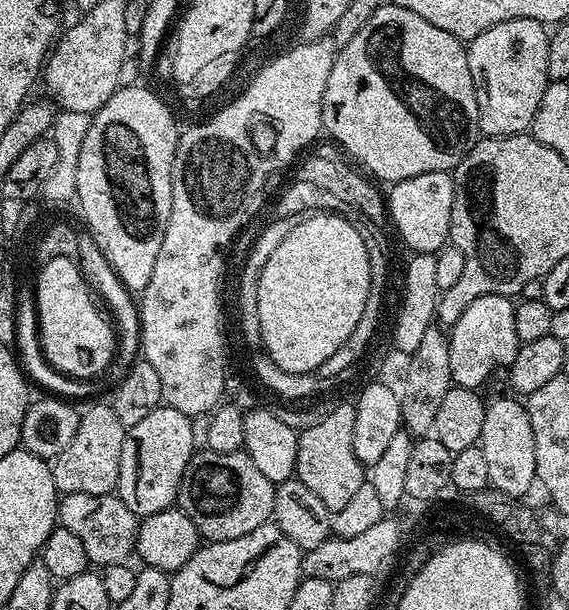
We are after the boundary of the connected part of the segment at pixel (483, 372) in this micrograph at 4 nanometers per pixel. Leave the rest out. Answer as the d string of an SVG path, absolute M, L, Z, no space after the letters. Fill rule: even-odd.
M487 295L466 305L464 315L458 317L454 330L448 335L450 377L455 386L483 388L488 371L498 370L503 363L504 366L511 364L512 356L518 354L522 346L512 324L513 306L513 300L502 295Z

